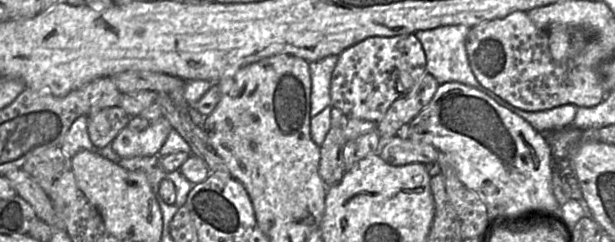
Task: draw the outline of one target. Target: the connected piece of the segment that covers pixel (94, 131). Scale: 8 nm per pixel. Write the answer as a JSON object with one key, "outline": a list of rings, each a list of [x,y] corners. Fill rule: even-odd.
{"outline":[[[120,106],[104,108],[87,115],[88,135],[97,147],[109,145],[117,134],[127,126],[130,115]]]}

